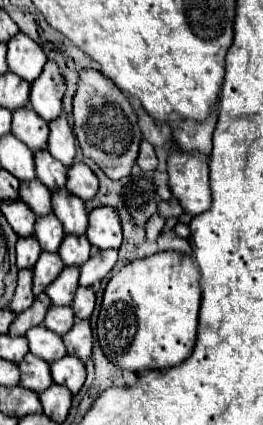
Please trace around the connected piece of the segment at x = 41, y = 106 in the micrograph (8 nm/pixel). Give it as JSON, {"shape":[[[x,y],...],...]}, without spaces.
{"shape":[[[47,60],[39,78],[31,82],[31,106],[43,120],[55,120],[61,114],[61,100],[65,94],[65,78],[57,62]]]}

